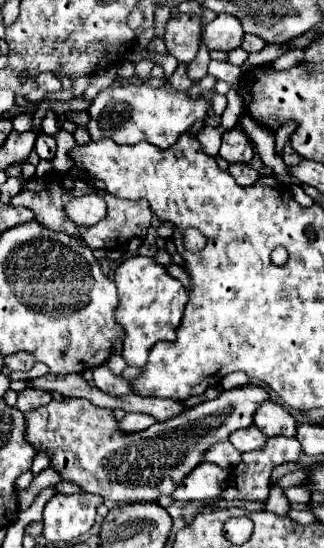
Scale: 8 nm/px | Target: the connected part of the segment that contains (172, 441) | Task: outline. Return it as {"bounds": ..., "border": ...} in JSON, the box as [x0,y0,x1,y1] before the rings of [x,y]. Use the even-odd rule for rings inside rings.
{"bounds":[24,385,266,503],"border":[[[244,385],[222,391],[216,399],[184,409],[180,415],[154,423],[144,431],[122,433],[112,409],[88,405],[88,399],[64,397],[26,411],[24,435],[36,451],[50,457],[50,467],[58,471],[62,481],[72,481],[82,487],[82,491],[116,503],[156,501],[160,495],[172,495],[212,445],[252,425],[256,407],[266,399],[266,389]]]}

